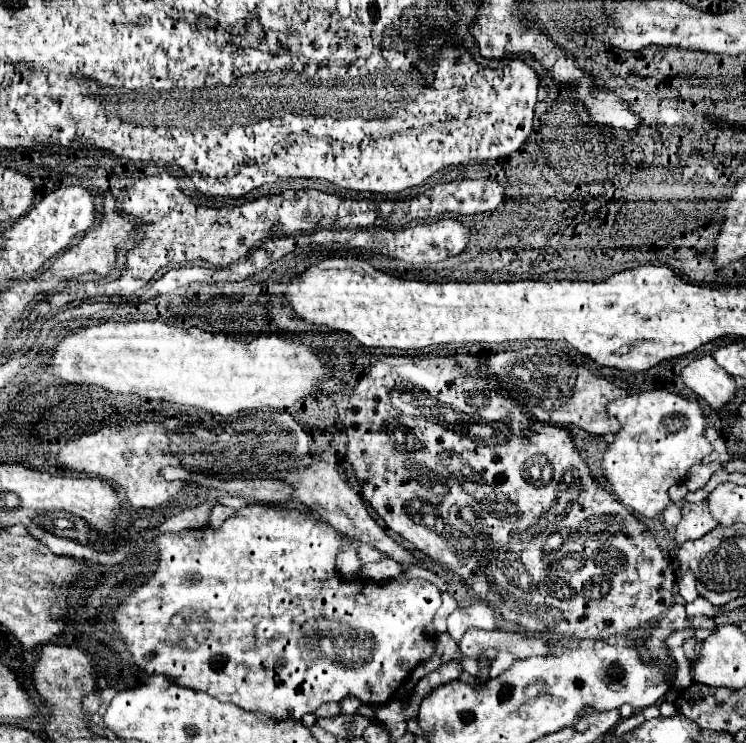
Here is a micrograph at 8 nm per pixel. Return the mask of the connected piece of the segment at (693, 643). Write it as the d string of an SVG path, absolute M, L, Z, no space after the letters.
M690 637L690 639L686 639L684 641L684 655L686 655L686 659L688 659L688 663L692 665L694 663L694 659L700 655L698 651L702 649L702 639L696 639L696 637Z

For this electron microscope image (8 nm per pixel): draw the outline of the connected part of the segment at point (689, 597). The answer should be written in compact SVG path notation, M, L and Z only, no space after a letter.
M688 571L684 573L680 579L678 579L678 591L680 595L690 603L698 597L698 591L696 591L696 583L694 583L694 575Z

